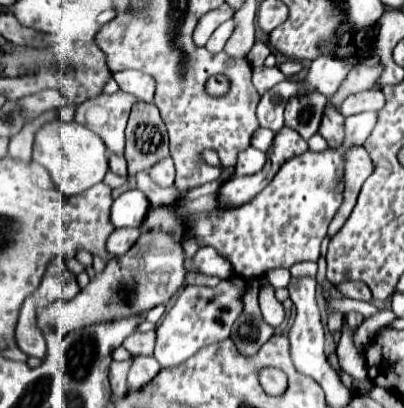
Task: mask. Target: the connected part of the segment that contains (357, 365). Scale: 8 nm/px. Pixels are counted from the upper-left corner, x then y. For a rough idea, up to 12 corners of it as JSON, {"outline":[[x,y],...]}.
{"outline":[[345,316],[336,353],[341,368],[361,387],[365,353],[356,350]]}

